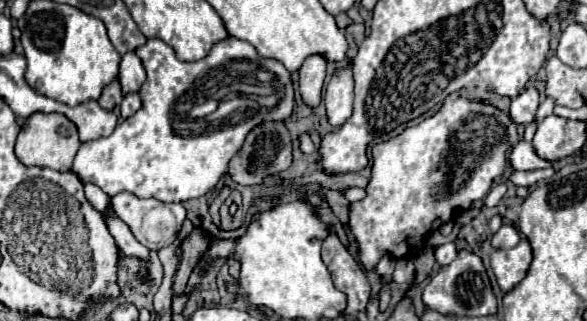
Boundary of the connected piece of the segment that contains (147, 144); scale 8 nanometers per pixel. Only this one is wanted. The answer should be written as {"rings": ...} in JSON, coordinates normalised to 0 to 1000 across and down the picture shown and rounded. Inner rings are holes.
{"rings":[[[387,115],[387,121],[373,128],[349,184],[332,190],[332,196],[305,190],[298,178],[298,159],[274,121],[250,121],[250,134],[233,146],[230,165],[244,190],[244,209],[250,221],[250,246],[237,277],[244,333],[227,364],[220,364],[206,389],[199,389],[186,427],[172,427],[172,433],[141,445],[128,489],[128,508],[124,508],[124,533],[138,551],[138,564],[169,576],[186,614],[210,601],[210,595],[220,595],[220,601],[233,607],[237,620],[264,614],[278,632],[312,632],[319,620],[342,614],[370,576],[370,564],[376,558],[376,545],[387,526],[390,495],[404,477],[404,464],[411,458],[411,439],[417,439],[417,414],[424,414],[424,402],[431,402],[431,389],[441,389],[445,377],[482,377],[496,358],[496,346],[503,333],[499,252],[496,252],[492,221],[465,184],[441,178],[438,159],[431,153],[431,140],[424,140],[421,128]],[[407,265],[411,265],[411,283],[407,283],[411,296],[424,296],[424,290],[438,296],[431,283],[431,271],[465,271],[465,296],[472,302],[468,333],[462,333],[462,340],[441,333],[431,346],[397,352],[394,371],[383,364],[373,377],[353,377],[349,364],[325,364],[325,340],[353,321],[359,296],[370,296],[373,277],[383,271],[383,283],[397,290],[400,271],[407,277]]]}

